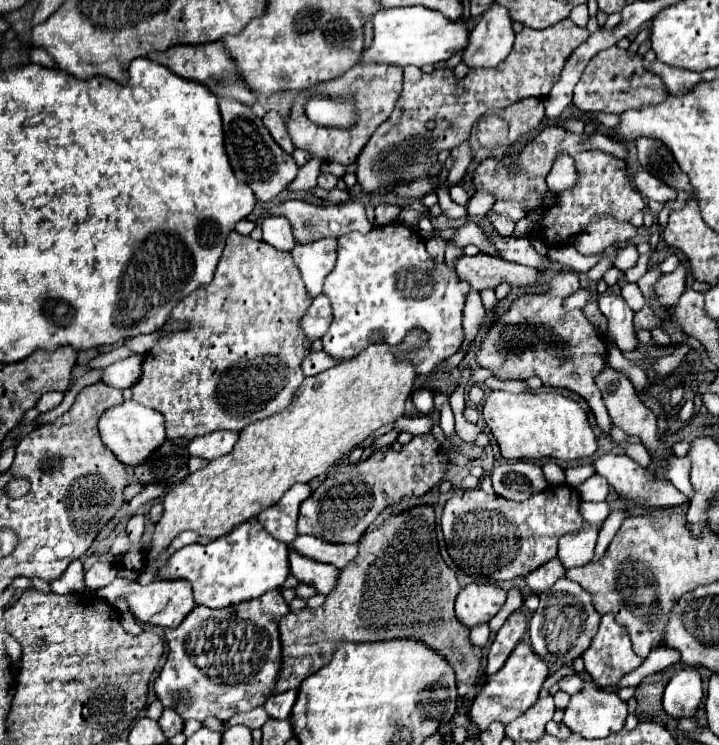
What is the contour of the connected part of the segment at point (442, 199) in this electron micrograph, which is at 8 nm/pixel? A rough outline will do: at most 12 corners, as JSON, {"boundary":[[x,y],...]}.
{"boundary":[[436,187],[438,203],[448,219],[466,215],[466,207],[450,199],[446,187]]}

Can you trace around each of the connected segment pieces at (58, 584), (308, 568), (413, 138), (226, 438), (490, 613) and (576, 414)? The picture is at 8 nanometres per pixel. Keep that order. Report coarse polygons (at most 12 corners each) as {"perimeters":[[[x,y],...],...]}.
{"perimeters":[[[74,561],[60,579],[54,593],[82,593],[84,563]],[[294,553],[290,571],[328,595],[340,573],[334,565]],[[524,27],[492,69],[404,69],[364,191],[424,179],[490,109],[546,97],[590,36]],[[214,431],[190,439],[190,455],[228,455],[240,433]],[[470,583],[456,597],[468,627],[488,623],[506,603],[500,585]],[[492,391],[484,421],[504,459],[576,461],[598,449],[560,393]]]}

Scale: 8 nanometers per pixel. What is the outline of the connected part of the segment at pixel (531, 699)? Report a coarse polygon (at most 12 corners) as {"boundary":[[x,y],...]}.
{"boundary":[[524,641],[468,713],[480,729],[536,703],[546,663]]}

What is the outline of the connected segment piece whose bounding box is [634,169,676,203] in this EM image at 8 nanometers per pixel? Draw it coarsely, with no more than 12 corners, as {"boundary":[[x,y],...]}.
{"boundary":[[634,171],[634,185],[660,203],[676,199],[676,191],[654,175]]}

